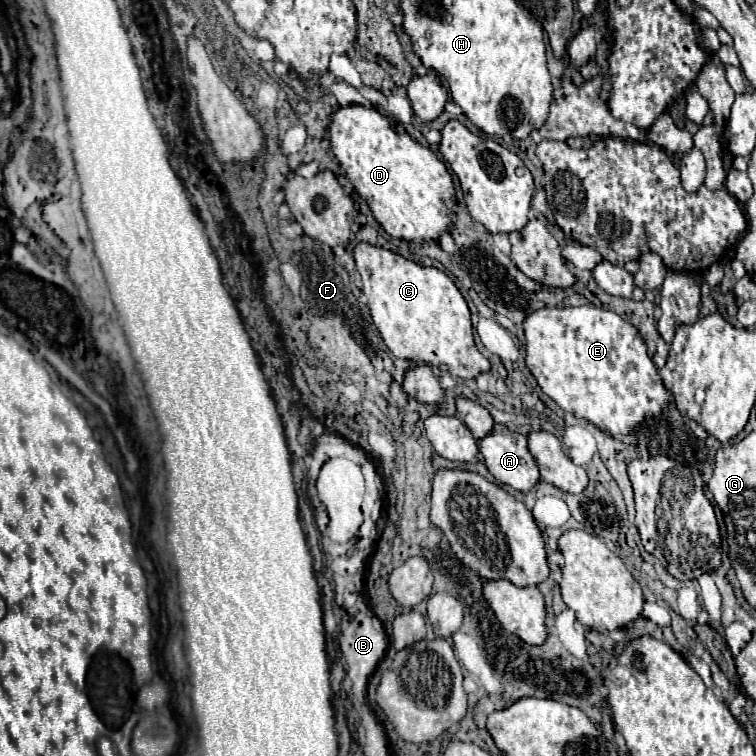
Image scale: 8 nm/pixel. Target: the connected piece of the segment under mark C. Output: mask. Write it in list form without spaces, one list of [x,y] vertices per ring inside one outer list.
[[[368,242],[356,244],[354,260],[372,322],[396,358],[438,366],[442,372],[450,372],[464,380],[490,370],[488,358],[484,358],[474,344],[468,304],[442,270],[422,266]]]

